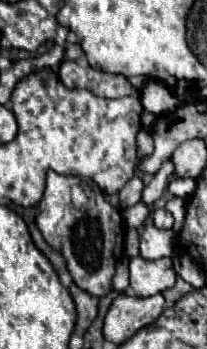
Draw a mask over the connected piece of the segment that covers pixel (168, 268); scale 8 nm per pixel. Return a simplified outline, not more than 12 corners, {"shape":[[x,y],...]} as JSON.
{"shape":[[170,257],[130,259],[130,291],[150,297],[172,289]]}

